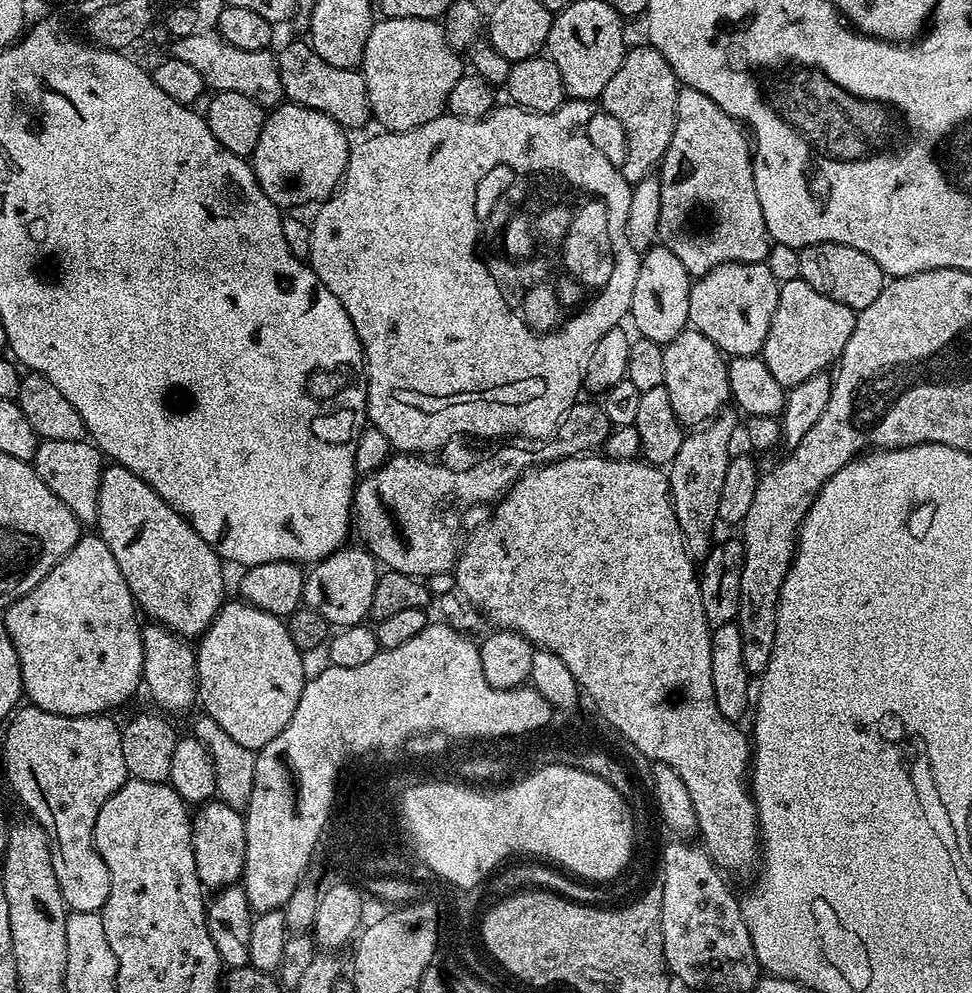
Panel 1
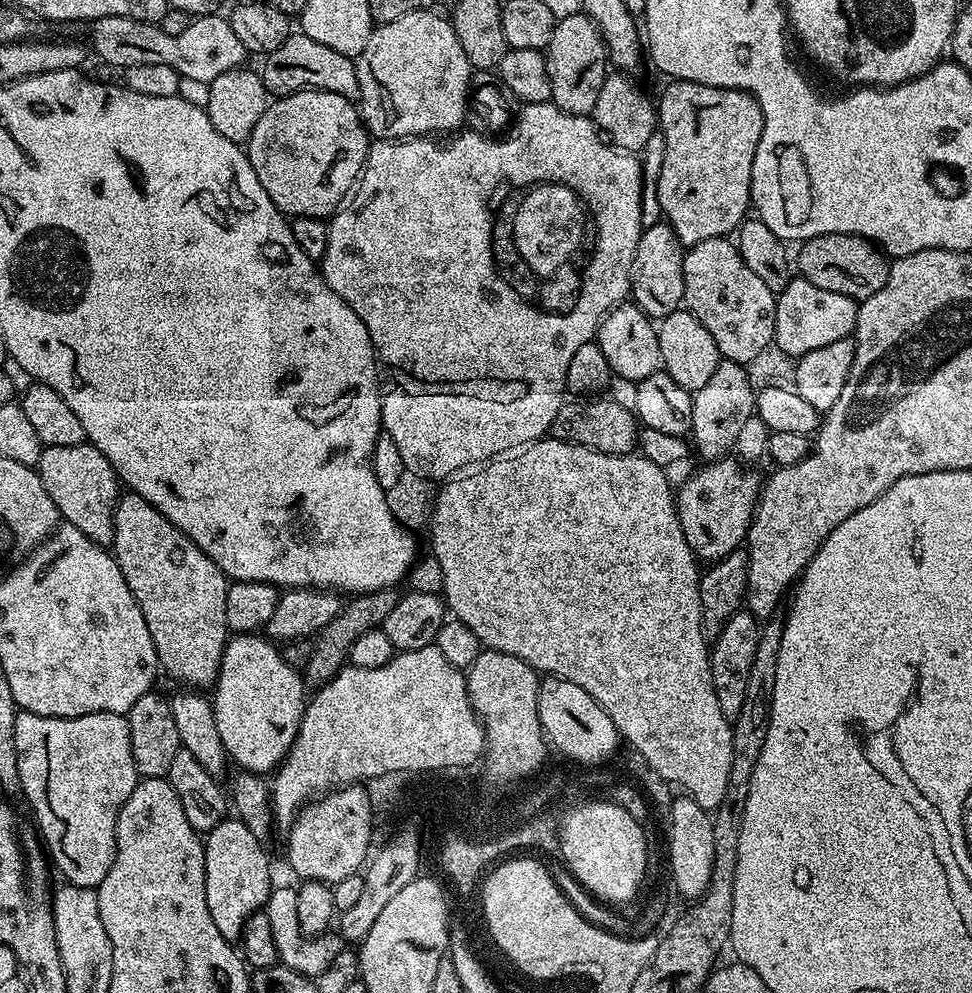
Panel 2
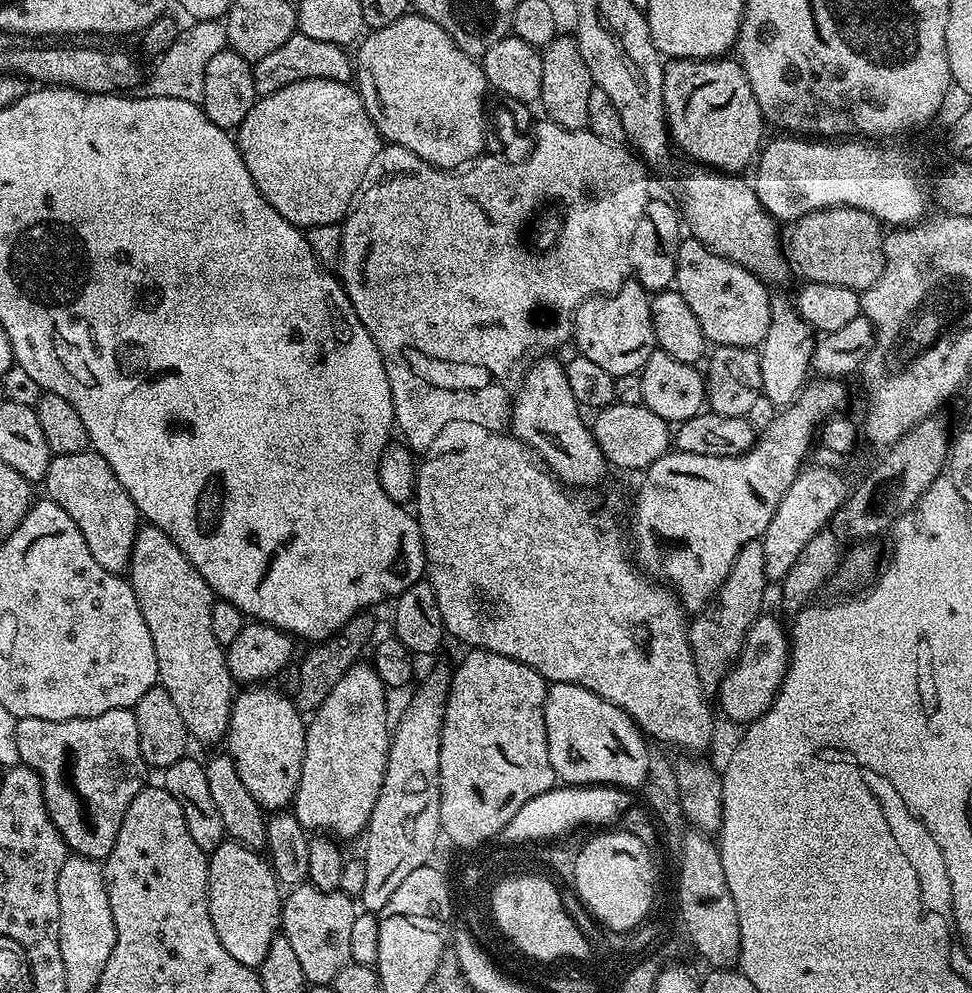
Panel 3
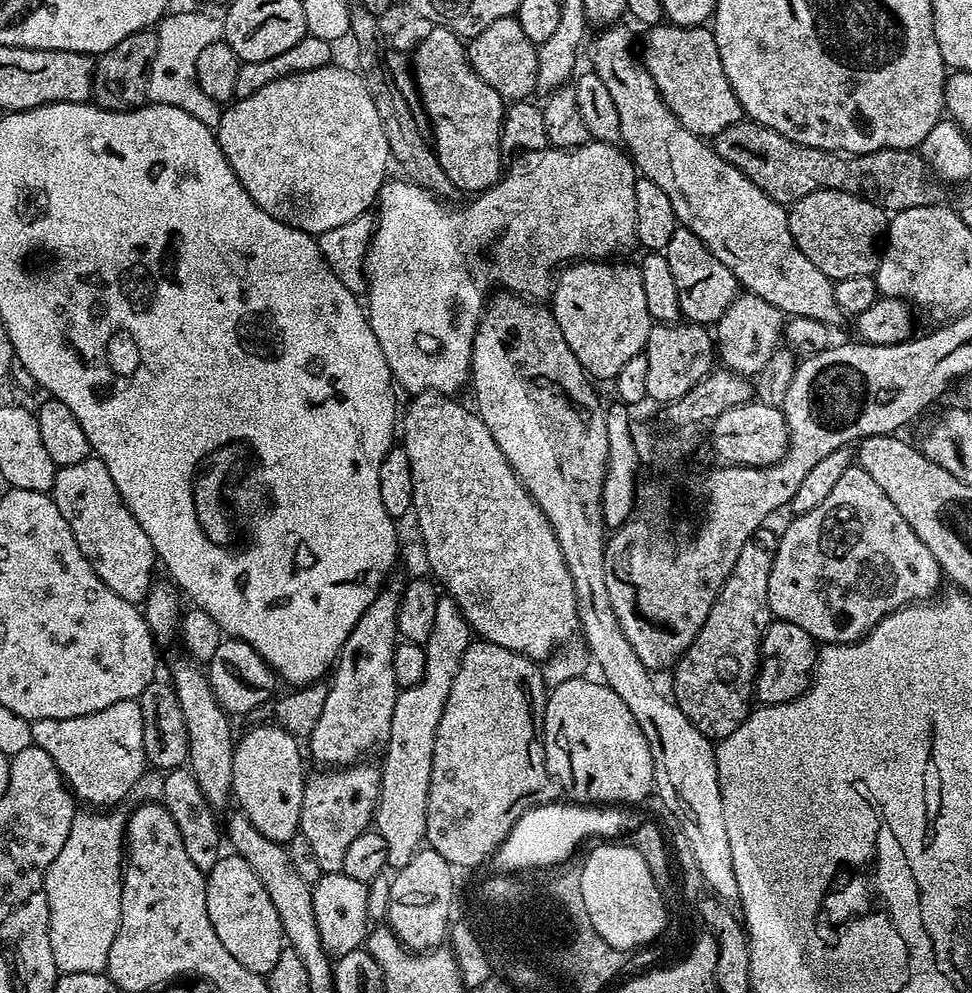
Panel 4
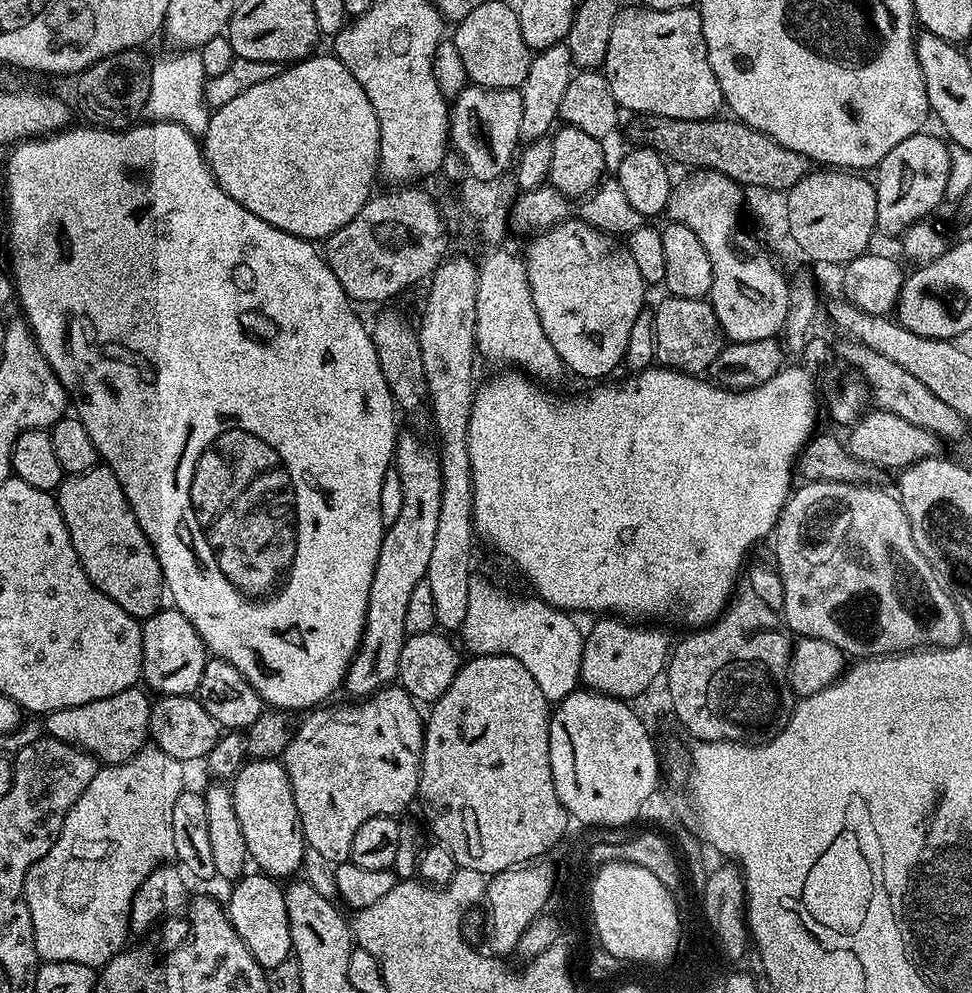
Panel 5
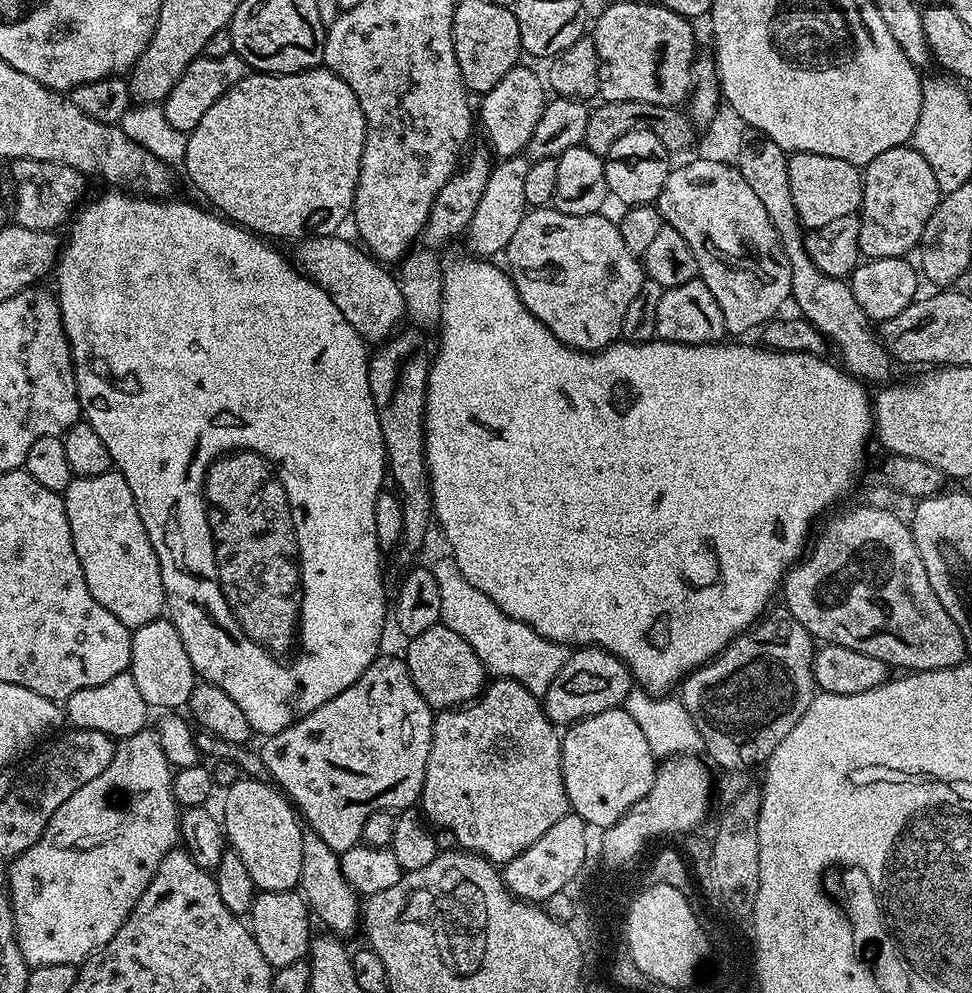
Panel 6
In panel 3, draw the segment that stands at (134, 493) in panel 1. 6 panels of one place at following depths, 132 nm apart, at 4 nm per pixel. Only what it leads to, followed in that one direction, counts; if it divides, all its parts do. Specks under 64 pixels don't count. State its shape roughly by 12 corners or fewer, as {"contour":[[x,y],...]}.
{"contour":[[136,531],[126,576],[159,687],[193,741],[228,734],[234,681],[212,588],[172,539]]}

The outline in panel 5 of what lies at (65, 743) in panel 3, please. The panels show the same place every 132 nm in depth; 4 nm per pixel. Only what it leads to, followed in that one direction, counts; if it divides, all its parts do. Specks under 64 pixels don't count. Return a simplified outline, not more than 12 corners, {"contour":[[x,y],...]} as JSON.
{"contour":[[139,687],[54,710],[43,731],[121,764],[150,736]]}

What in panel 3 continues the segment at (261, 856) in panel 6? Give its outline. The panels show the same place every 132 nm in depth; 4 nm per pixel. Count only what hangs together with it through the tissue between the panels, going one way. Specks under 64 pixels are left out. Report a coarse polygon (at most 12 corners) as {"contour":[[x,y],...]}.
{"contour":[[275,687],[232,701],[226,737],[246,790],[287,809],[305,717]]}

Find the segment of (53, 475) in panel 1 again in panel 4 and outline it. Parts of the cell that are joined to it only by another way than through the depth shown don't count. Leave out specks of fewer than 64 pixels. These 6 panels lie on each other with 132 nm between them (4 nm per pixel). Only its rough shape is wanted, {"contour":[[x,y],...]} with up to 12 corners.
{"contour":[[57,468],[50,495],[94,574],[143,605],[156,551],[110,470]]}

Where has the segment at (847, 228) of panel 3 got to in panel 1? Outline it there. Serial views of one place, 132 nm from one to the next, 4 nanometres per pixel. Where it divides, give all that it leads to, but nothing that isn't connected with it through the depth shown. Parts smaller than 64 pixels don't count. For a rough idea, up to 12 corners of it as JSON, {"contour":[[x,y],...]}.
{"contour":[[854,246],[799,249],[799,279],[865,308],[882,294],[878,262]]}

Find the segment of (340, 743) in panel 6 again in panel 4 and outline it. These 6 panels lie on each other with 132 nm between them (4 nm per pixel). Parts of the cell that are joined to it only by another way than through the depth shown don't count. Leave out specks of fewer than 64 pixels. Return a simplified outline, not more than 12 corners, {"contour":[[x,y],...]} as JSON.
{"contour":[[364,763],[305,779],[299,835],[321,873],[369,831],[380,769]]}

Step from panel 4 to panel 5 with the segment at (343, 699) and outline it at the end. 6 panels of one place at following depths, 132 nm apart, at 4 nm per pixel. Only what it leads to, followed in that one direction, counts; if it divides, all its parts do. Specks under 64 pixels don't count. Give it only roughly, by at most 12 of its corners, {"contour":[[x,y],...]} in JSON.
{"contour":[[396,438],[402,514],[387,525],[343,691],[397,679],[406,606],[428,575],[440,460]]}

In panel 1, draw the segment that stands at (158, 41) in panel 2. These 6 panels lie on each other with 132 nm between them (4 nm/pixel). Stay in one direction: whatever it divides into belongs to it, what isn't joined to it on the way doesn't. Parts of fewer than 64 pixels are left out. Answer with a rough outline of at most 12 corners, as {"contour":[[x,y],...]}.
{"contour":[[215,31],[171,45],[213,93],[285,99],[276,56],[238,50]]}

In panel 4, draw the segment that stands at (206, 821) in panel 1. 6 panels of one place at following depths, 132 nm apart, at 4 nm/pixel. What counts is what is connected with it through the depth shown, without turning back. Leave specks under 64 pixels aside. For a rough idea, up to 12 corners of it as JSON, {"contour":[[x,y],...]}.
{"contour":[[235,854],[206,874],[226,951],[263,977],[286,947],[266,886]]}

